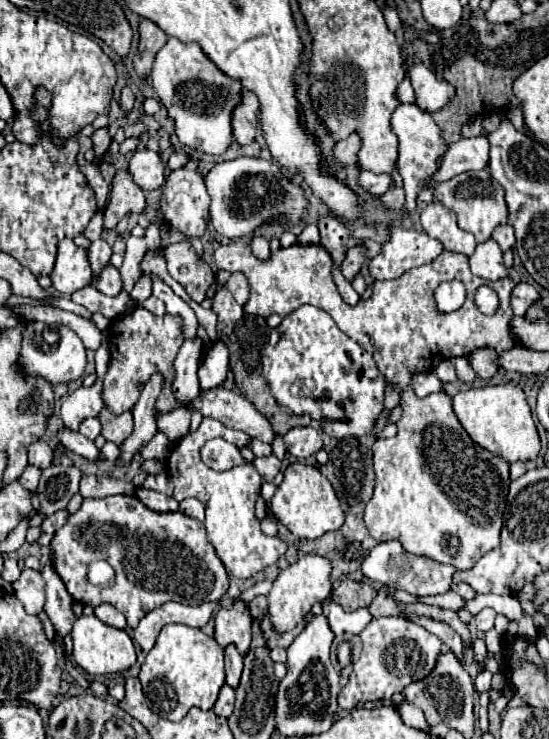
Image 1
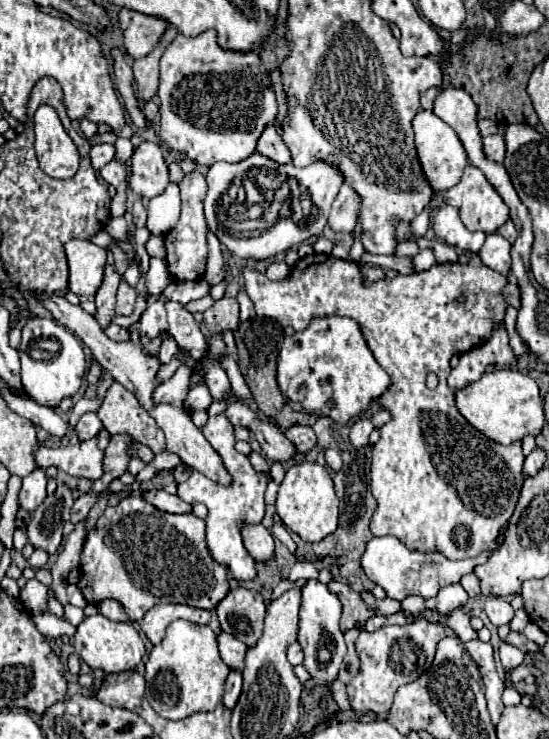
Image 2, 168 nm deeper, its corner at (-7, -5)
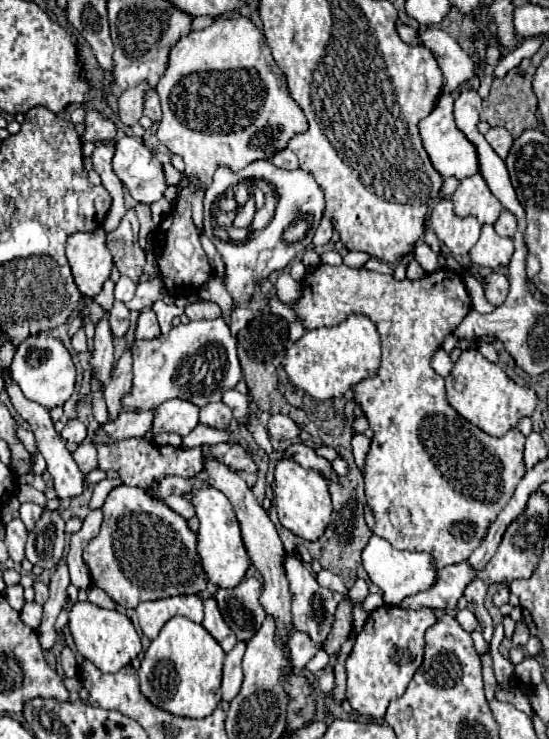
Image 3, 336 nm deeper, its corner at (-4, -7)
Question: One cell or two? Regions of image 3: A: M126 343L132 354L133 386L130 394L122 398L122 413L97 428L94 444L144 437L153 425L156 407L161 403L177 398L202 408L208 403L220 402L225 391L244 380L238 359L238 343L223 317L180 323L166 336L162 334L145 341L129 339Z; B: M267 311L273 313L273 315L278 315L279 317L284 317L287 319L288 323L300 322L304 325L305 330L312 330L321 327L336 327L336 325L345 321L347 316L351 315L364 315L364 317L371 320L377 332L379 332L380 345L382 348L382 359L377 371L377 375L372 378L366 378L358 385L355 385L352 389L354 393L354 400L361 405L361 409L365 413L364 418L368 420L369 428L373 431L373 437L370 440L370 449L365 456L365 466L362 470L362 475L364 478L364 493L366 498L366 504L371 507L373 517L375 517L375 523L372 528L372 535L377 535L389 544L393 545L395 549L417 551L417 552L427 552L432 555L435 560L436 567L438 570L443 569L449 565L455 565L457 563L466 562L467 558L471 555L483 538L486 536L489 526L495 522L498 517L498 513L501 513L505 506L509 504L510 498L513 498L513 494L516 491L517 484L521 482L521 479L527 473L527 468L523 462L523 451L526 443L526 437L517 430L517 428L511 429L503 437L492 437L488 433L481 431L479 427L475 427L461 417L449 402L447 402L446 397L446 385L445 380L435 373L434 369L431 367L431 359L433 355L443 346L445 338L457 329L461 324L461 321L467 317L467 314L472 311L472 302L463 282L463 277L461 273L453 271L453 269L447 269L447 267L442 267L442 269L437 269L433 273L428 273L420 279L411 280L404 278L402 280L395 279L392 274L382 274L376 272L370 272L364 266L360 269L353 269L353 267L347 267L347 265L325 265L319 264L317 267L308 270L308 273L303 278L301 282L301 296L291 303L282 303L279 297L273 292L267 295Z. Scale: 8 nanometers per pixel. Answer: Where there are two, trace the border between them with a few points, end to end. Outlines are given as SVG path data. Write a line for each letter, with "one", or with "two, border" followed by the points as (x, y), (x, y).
A: two, border (155, 408), (138, 409), (122, 412)
B: one

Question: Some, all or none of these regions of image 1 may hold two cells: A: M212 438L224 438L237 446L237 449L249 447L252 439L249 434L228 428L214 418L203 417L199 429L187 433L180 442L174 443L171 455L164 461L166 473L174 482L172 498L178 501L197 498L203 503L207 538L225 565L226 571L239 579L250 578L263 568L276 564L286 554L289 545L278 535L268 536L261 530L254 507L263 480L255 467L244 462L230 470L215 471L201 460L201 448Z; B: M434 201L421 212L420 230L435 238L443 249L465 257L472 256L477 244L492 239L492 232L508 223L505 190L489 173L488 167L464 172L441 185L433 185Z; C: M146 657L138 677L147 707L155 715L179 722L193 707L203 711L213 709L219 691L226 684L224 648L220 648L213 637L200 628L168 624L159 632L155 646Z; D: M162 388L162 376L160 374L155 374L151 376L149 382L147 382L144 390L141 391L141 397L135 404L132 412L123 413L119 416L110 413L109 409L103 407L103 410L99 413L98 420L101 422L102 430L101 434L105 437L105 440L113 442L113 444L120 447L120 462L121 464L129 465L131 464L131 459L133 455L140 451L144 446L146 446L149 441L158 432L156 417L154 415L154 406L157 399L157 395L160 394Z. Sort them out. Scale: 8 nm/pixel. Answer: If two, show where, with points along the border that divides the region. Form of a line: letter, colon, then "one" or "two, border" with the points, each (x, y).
A: one
B: two, border (434, 201), (440, 201), (448, 207), (455, 215), (456, 223), (468, 231), (477, 243)
C: one
D: two, border (132, 412), (133, 429), (119, 446)

